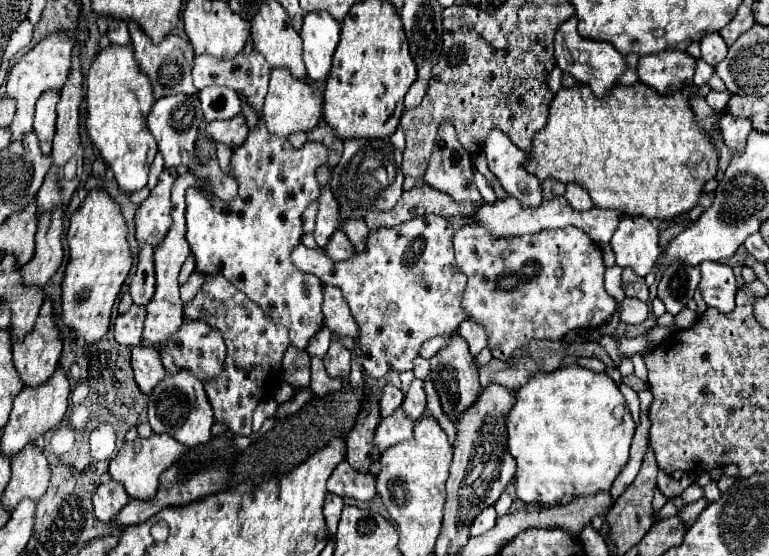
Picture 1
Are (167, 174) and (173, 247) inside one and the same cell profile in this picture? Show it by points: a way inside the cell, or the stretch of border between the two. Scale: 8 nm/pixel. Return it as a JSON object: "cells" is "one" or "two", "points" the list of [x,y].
{"cells":"two","points":[[153,248],[160,245],[171,229],[171,188],[179,176]]}

